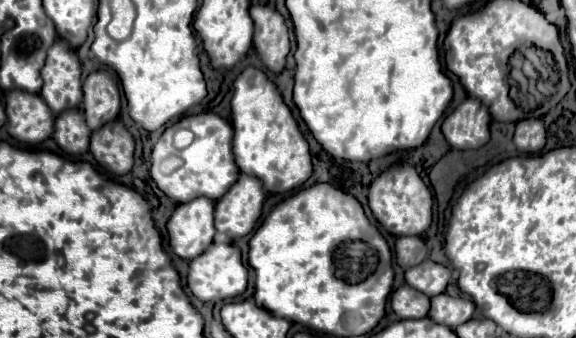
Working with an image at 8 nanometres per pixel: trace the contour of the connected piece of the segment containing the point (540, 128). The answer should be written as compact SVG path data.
M518 120L514 130L514 144L520 152L536 154L546 144L546 128L542 120Z

